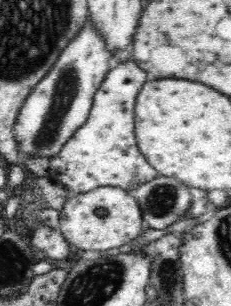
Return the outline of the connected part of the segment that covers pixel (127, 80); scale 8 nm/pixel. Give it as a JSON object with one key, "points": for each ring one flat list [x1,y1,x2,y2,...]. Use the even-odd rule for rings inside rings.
{"points":[[133,56,107,72,93,97,85,123,69,137,59,153,50,157,49,173,54,182,59,181,71,195,79,195,105,186,134,190,159,175,139,153,133,127,135,97,145,81,147,72,136,64]]}

